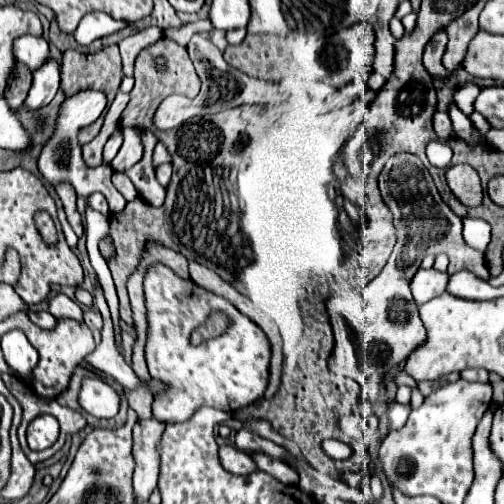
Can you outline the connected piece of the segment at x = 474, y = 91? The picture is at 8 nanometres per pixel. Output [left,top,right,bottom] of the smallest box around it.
[454,83,480,116]

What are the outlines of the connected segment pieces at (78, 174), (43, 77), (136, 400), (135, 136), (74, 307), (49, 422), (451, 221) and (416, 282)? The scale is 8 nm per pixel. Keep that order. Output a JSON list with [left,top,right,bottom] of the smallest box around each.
[[38,89,126,214],[24,59,60,111],[128,387,152,419],[112,127,144,165],[50,293,82,319],[26,415,58,449],[378,153,490,279],[412,269,448,305]]

